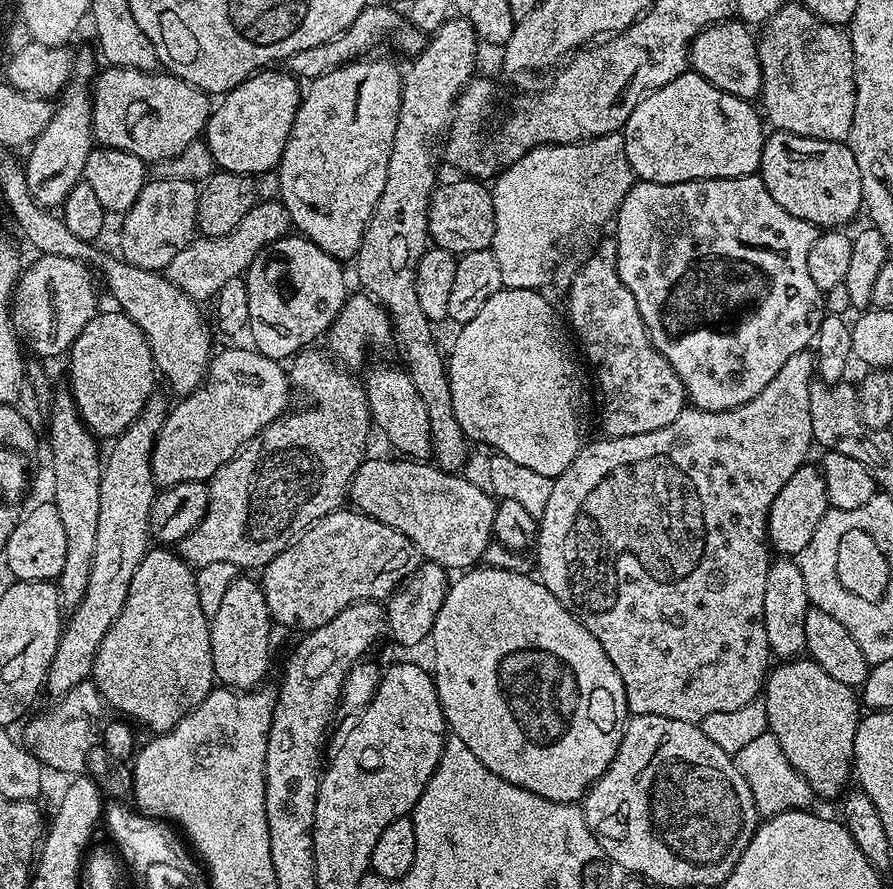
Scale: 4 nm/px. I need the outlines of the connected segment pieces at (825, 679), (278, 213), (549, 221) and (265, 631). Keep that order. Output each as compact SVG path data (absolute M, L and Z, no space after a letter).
M793 658L777 663L769 671L762 699L768 715L768 731L778 738L778 746L782 746L782 754L786 754L790 766L806 778L817 797L843 797L844 787L854 776L854 734L862 715L857 689L842 686L842 682L830 678L810 658Z
M279 199L260 200L250 210L250 214L246 214L246 218L242 218L242 222L238 222L238 226L234 226L234 230L230 230L230 234L200 236L190 241L186 250L180 251L162 269L162 272L174 287L185 292L190 299L197 302L211 301L216 292L222 290L223 284L229 278L244 276L247 273L252 259L265 246L278 238L289 235L289 232L288 211Z
M613 134L610 136L600 136L597 140L581 140L579 144L543 144L537 148L532 148L512 164L507 165L495 177L491 185L492 197L494 198L494 238L492 239L491 251L494 258L498 258L498 270L502 270L502 282L506 288L534 288L543 289L544 283L552 276L552 271L556 268L556 263L560 260L560 243L568 240L571 236L576 236L579 232L588 232L591 228L600 228L604 223L611 221L615 217L616 211L620 208L621 202L626 198L626 194L634 183L632 167L626 158L623 135Z
M237 578L234 582L230 582L230 586L226 589L226 594L222 597L222 602L218 606L218 614L210 617L208 629L210 630L210 654L212 655L212 675L223 687L233 690L255 690L265 683L264 675L268 672L268 651L272 648L272 640L268 635L274 629L274 621L272 615L268 613L268 607L264 601L264 592L260 589L259 583L255 579L244 580L244 578Z

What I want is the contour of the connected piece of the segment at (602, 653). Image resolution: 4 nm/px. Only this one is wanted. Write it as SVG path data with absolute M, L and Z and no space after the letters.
M477 566L451 581L448 593L442 602L442 610L438 610L438 618L434 618L434 626L430 637L432 644L431 671L434 673L436 693L440 709L444 715L444 723L450 729L451 735L462 738L466 746L498 778L510 782L519 788L530 790L547 800L575 804L583 801L588 789L599 780L600 775L610 766L610 762L618 754L618 746L624 737L624 726L630 719L626 690L622 686L622 678L618 678L618 670L614 670L614 662L606 658L606 650L602 650L602 642L582 626L582 622L539 579L524 576L523 571L511 572L509 568L490 568Z

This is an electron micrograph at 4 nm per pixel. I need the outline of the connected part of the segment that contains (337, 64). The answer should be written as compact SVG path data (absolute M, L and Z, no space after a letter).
M376 4L366 6L354 22L350 22L348 29L342 34L338 34L332 40L318 46L310 46L310 50L298 50L298 54L289 56L286 61L287 71L291 72L300 82L311 82L317 80L322 74L330 70L340 68L344 64L350 64L354 60L359 60L371 48L376 48L384 39L392 40L392 44L400 52L409 52L415 54L424 49L426 43L425 33L416 29L413 24L409 24L403 15L400 16L392 8L383 8Z

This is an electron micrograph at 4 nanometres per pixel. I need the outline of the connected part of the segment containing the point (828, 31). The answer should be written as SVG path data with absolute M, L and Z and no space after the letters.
M803 2L785 3L761 32L764 33L759 33L756 49L762 66L760 96L767 123L772 123L777 132L847 141L856 97L851 35L839 24L818 19Z

